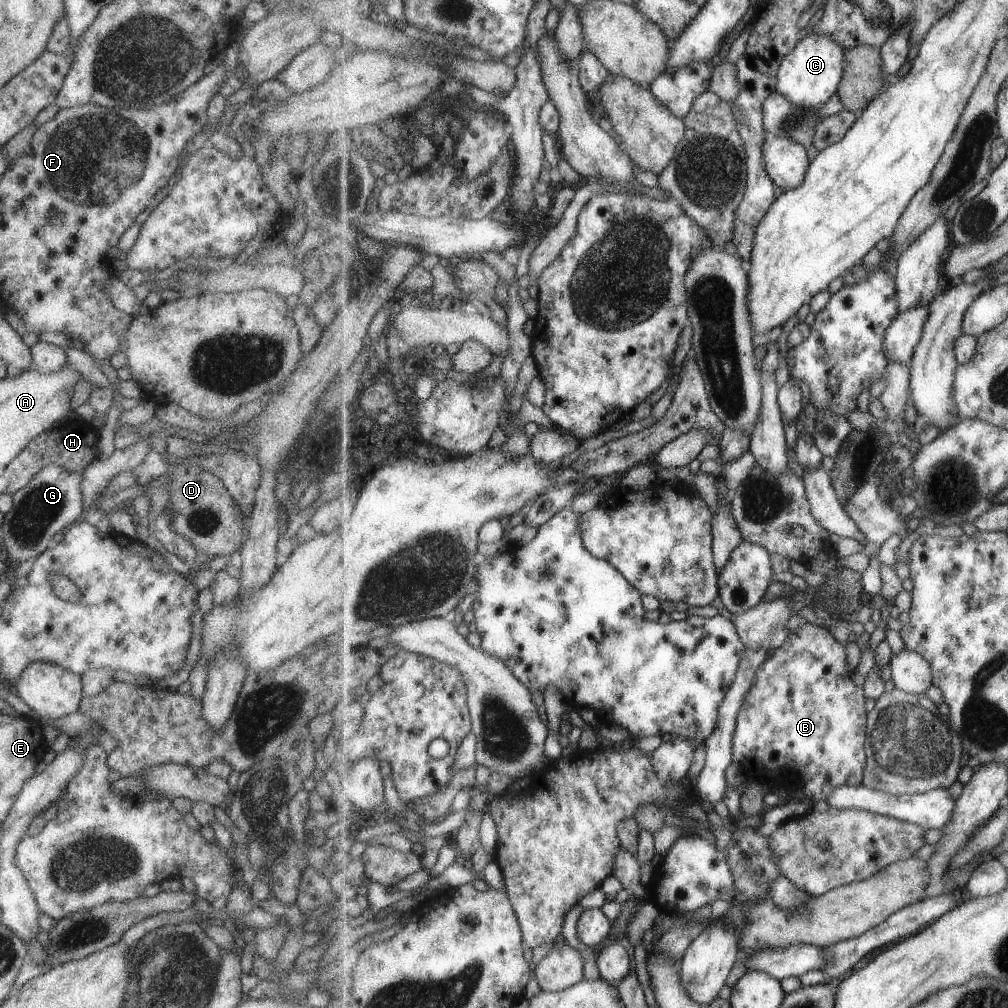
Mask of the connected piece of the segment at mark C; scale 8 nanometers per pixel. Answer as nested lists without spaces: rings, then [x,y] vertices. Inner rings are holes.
[[[808,34],[783,60],[778,69],[778,84],[774,91],[786,97],[791,104],[805,109],[817,109],[833,94],[837,94],[844,74],[844,52],[830,37]]]

